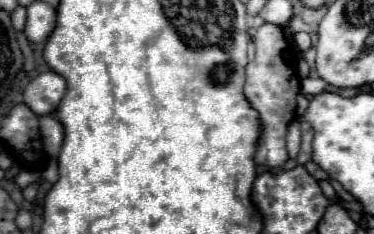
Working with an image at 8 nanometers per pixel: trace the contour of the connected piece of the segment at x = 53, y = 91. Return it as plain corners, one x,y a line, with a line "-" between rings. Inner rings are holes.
49,70
39,74
27,84
23,98
25,98
25,104
37,116
43,116
43,114
53,114
57,110
63,94
65,94
65,78

